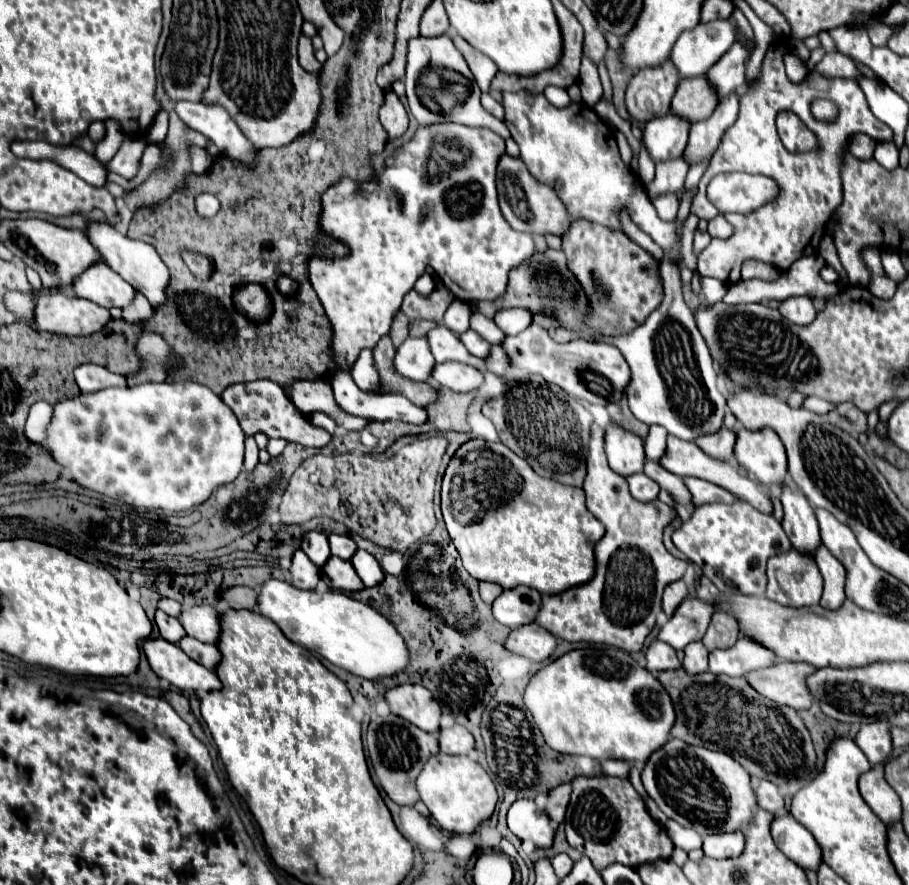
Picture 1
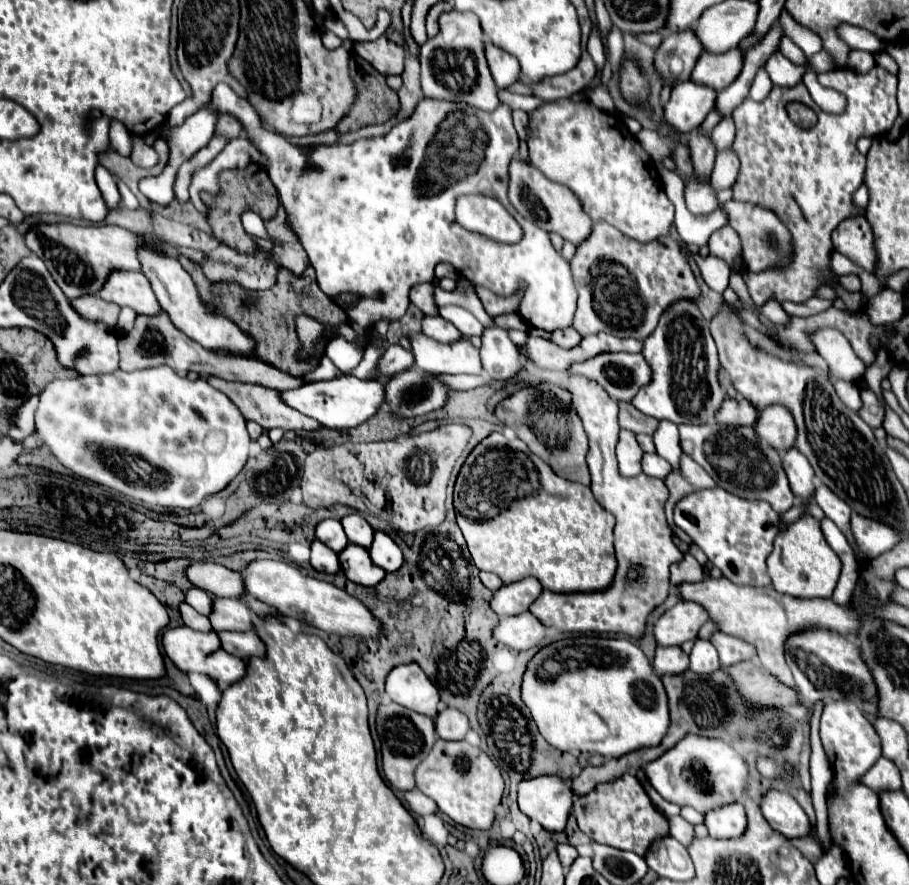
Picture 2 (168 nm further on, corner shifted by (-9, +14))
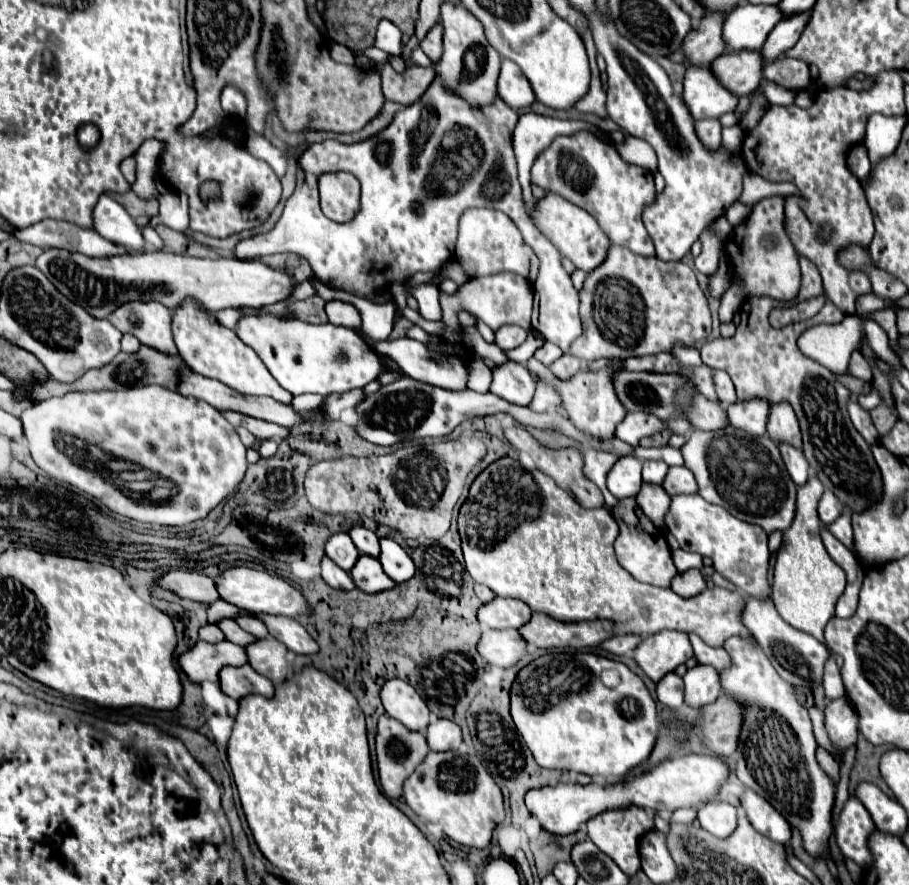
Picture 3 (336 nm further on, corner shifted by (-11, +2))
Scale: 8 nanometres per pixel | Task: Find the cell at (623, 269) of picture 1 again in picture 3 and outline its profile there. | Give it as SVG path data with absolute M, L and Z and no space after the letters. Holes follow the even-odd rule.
M611 245L605 261L597 269L587 273L579 295L581 295L583 333L573 341L569 353L583 359L585 363L599 357L627 359L653 355L659 351L671 351L671 345L675 341L683 341L685 345L697 345L711 333L711 311L707 307L707 297L697 285L695 273L681 261L661 261L657 257L641 257L631 253L629 249Z

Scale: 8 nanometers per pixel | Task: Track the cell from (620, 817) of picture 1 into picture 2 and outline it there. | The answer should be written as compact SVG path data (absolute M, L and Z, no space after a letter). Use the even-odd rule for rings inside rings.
M623 775L613 783L601 783L589 795L577 797L573 803L573 813L581 831L585 831L593 841L611 845L615 849L633 851L639 857L647 853L653 839L669 833L665 815L653 807L651 799L633 775Z

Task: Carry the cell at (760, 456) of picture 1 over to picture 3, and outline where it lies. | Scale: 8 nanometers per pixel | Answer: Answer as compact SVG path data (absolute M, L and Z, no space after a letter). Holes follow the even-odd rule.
M785 401L779 405L771 405L769 409L769 421L767 421L767 435L771 437L773 443L787 443L795 445L797 449L801 447L801 431L797 417Z

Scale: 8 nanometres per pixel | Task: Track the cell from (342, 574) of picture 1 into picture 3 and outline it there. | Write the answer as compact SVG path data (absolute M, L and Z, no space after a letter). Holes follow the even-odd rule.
M361 555L357 559L357 563L353 565L353 569L349 571L353 583L357 589L361 589L363 593L379 593L385 589L391 589L395 583L383 573L381 565L377 559Z

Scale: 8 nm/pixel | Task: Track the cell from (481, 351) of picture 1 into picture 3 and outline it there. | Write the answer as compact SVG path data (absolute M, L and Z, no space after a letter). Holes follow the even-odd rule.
M507 361L503 365L493 367L491 371L493 371L493 381L489 387L491 393L515 405L529 405L537 383L521 363Z

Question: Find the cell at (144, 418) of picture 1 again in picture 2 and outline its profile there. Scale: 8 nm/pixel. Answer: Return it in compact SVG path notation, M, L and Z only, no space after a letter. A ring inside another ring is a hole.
M161 365L161 367L153 367L153 369L143 369L143 371L133 371L133 373L125 373L125 371L113 371L113 373L103 373L103 375L79 375L79 377L73 377L73 379L57 379L53 383L49 383L43 393L39 395L39 407L37 407L37 413L35 413L35 431L37 435L47 443L47 447L51 449L51 453L59 459L61 465L65 465L67 469L71 469L75 475L83 477L83 479L89 479L93 483L99 483L103 487L109 487L113 491L119 491L127 497L133 497L137 501L143 501L147 505L159 505L159 507L169 507L169 509L191 509L191 507L197 507L207 495L213 495L213 493L219 493L221 489L225 489L233 477L243 469L247 457L249 457L249 445L251 445L251 439L249 439L249 433L247 433L247 427L245 427L245 417L241 415L241 411L229 401L229 397L225 397L225 393L217 391L215 387L211 387L203 377L201 379L187 379L187 377L179 377L175 375L167 365ZM99 449L127 449L129 453L135 453L135 455L141 455L143 459L147 459L153 467L157 467L159 471L165 471L171 481L167 485L161 485L157 489L151 489L151 487L135 487L135 485L127 485L123 479L119 479L113 471L109 471L101 457L99 457Z

